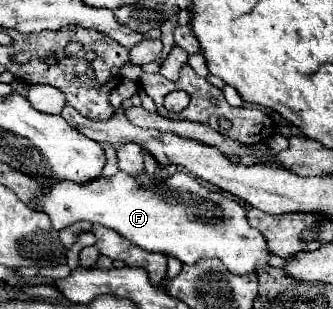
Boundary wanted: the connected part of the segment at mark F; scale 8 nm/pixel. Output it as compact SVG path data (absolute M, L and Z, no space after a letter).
M118 171L112 177L98 177L88 185L56 181L38 195L38 203L58 231L80 221L104 225L146 251L164 253L188 265L200 259L220 259L232 275L242 277L258 273L258 267L270 263L268 241L264 241L258 229L248 225L246 205L206 189L182 171L170 177L148 175L146 171L132 177Z

